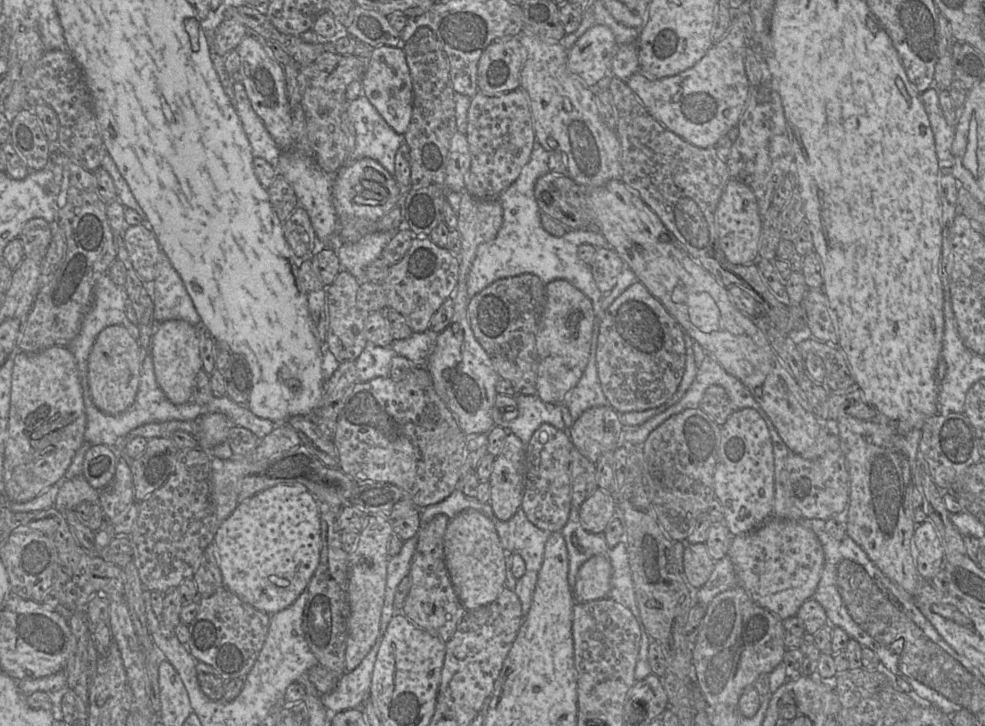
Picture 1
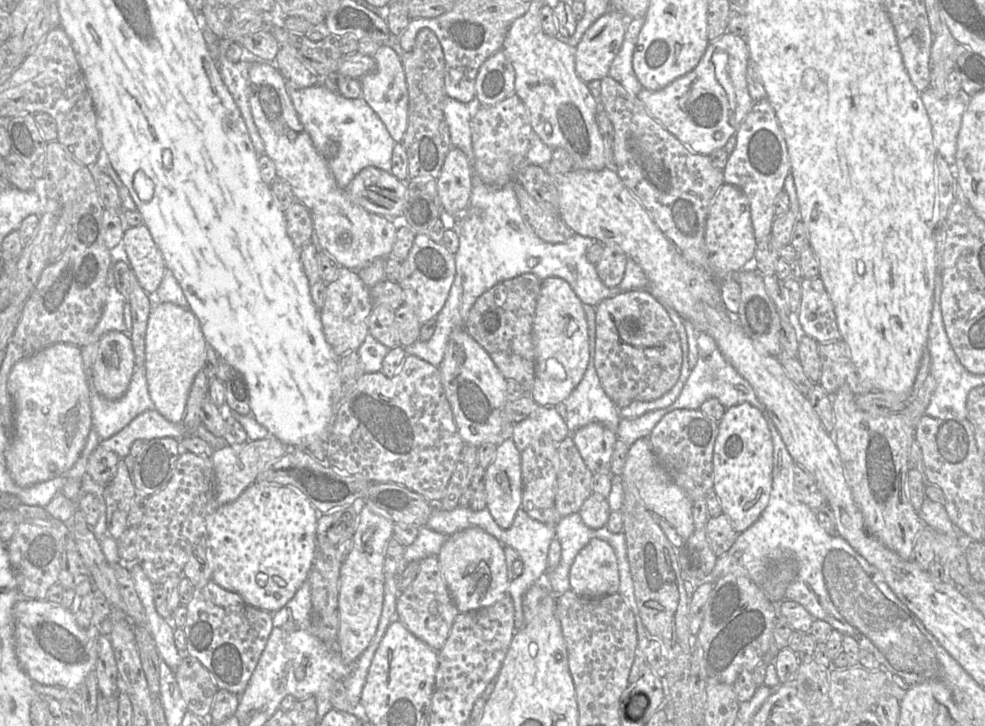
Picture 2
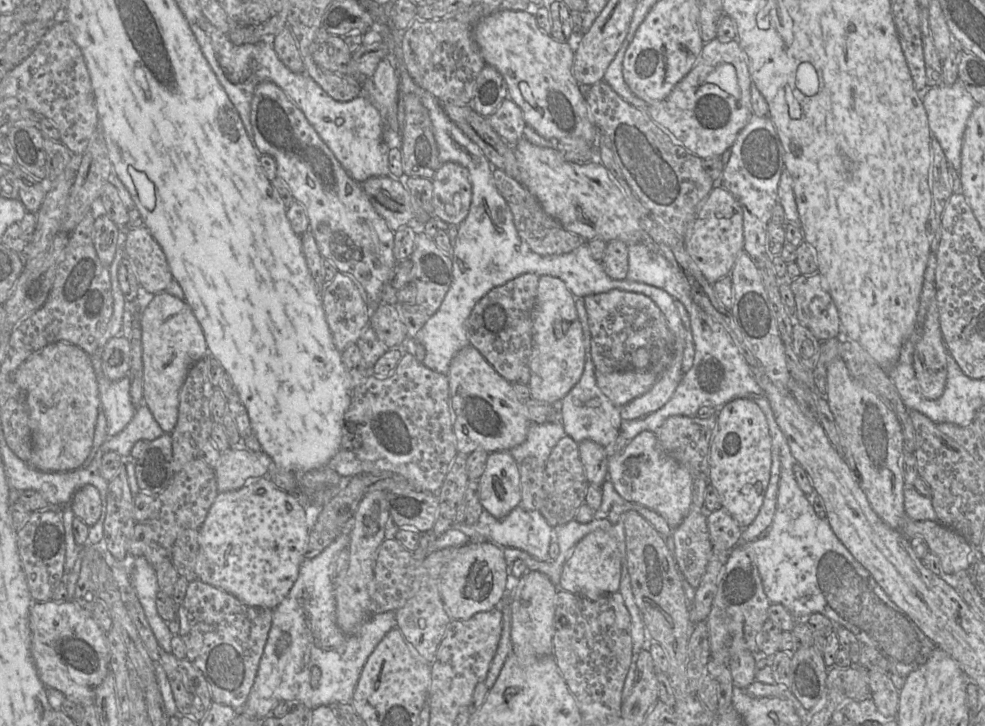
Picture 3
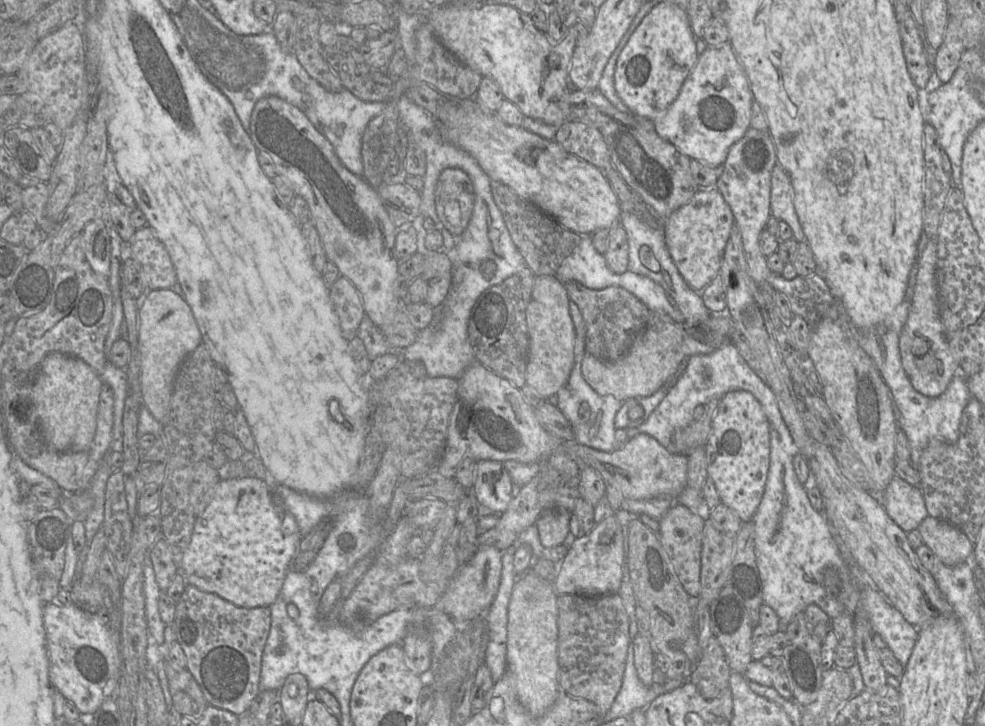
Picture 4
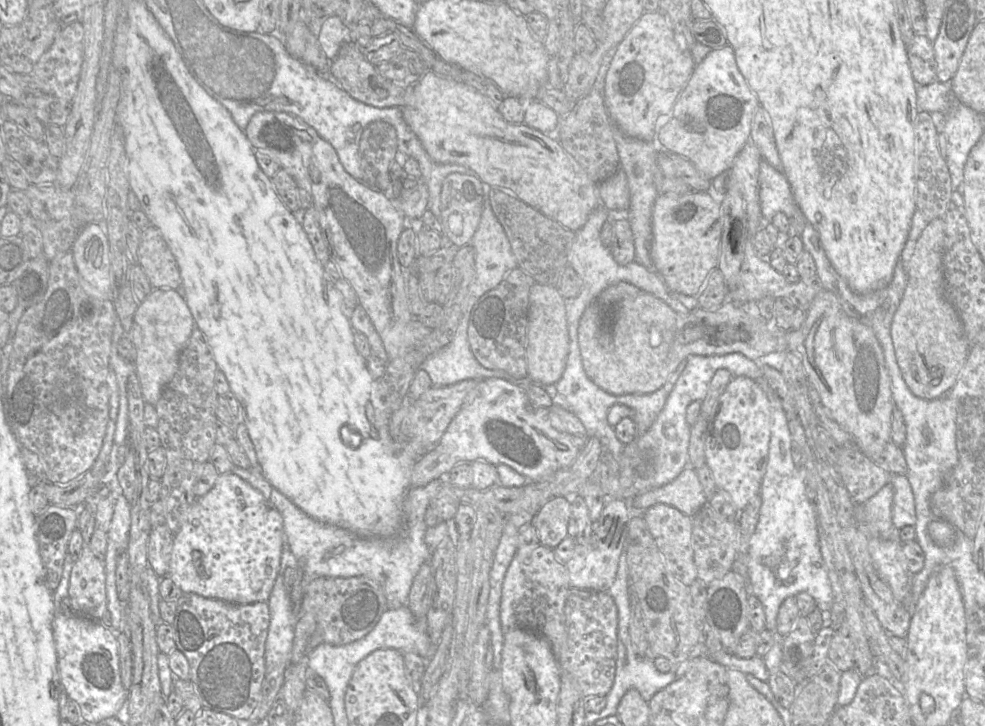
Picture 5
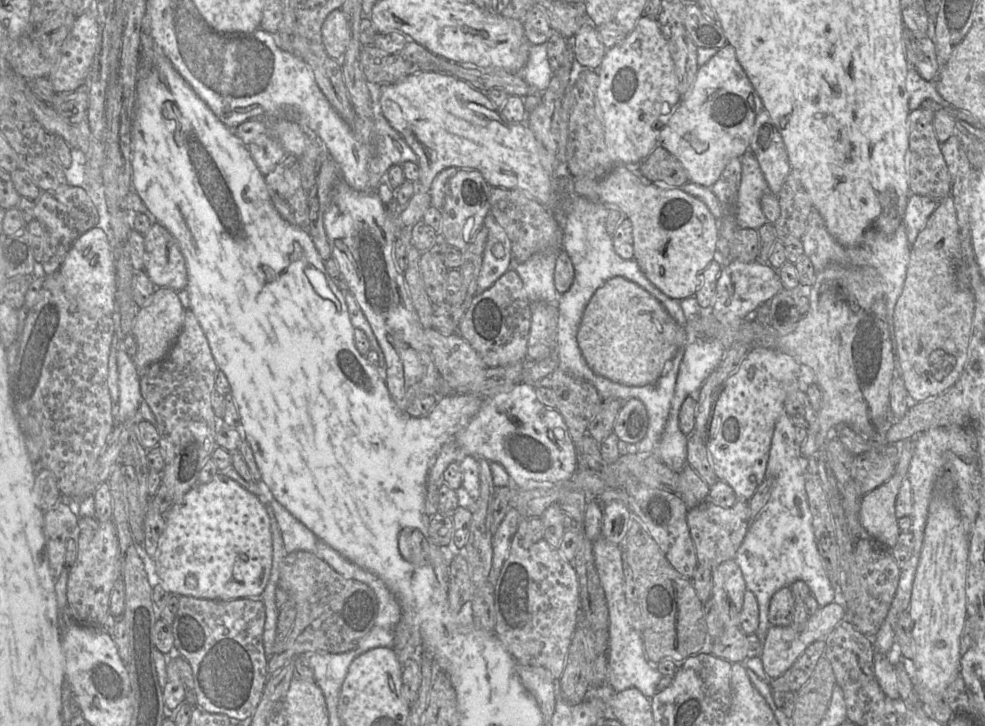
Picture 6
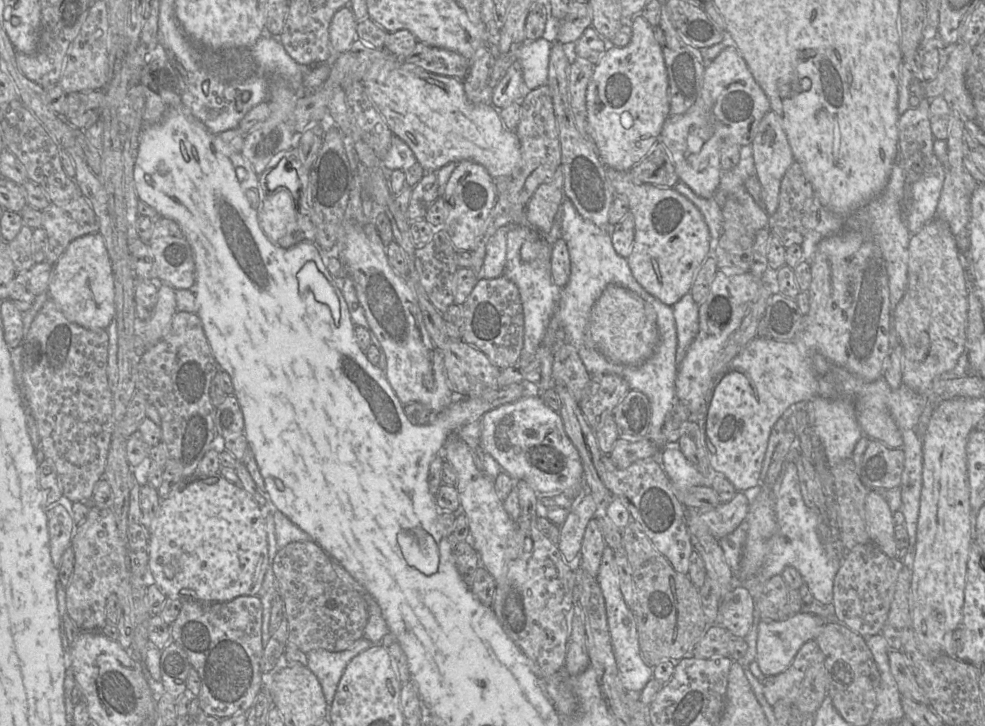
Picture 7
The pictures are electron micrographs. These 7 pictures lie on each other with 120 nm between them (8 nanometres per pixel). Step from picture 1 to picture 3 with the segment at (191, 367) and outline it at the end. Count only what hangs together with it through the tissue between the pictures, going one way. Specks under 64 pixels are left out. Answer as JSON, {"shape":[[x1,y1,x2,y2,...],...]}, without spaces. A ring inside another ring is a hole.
{"shape":[[167,292,154,295,141,318,143,403,164,434,171,434,177,418,179,393,191,366,208,355,206,340,191,307]]}

